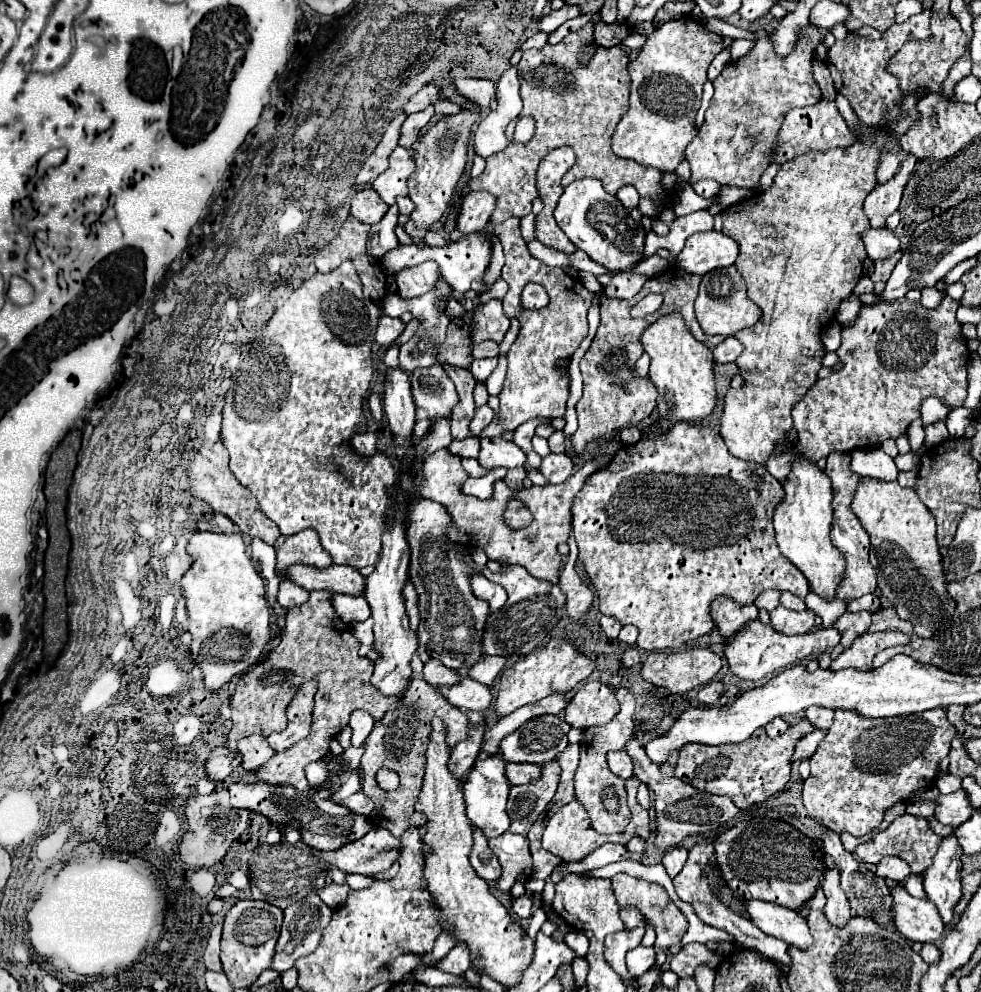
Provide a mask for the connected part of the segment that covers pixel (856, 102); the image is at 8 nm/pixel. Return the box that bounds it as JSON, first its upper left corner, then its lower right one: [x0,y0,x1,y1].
[826,9,932,145]

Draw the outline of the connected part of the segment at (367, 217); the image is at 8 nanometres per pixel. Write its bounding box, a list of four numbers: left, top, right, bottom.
[350,189,388,223]

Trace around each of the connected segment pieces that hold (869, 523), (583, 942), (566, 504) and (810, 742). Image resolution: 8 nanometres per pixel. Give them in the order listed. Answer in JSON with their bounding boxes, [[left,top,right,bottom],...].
[[852,479,956,637],[564,931,588,957],[420,449,598,583],[794,729,828,761]]

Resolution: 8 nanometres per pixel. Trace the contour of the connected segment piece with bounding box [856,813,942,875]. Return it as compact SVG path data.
M904 813L904 815L900 815L898 819L894 819L884 831L876 833L868 843L862 843L862 845L856 849L856 855L858 855L862 861L874 863L874 865L876 865L882 857L886 857L886 855L896 855L896 857L904 859L904 861L910 865L910 869L912 869L914 875L922 875L922 873L930 867L930 861L932 861L934 853L938 851L940 841L942 841L942 837L936 835L936 833L930 829L930 825L928 825L926 819Z

